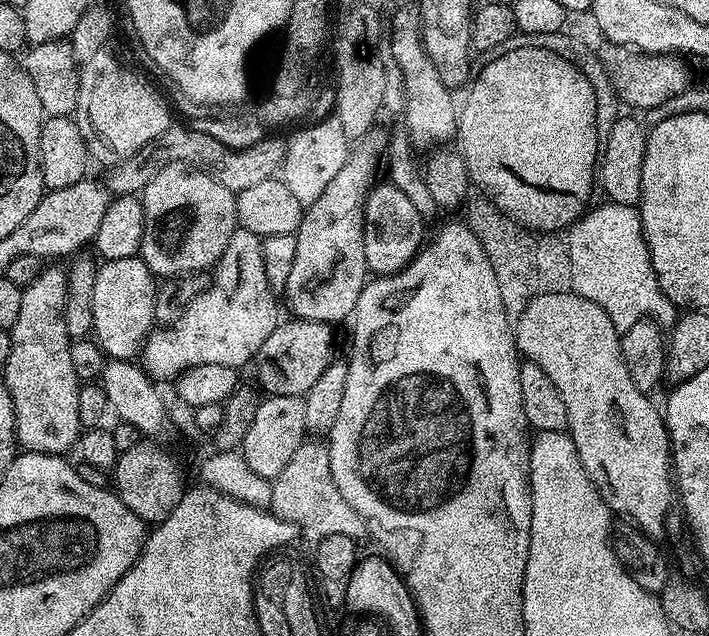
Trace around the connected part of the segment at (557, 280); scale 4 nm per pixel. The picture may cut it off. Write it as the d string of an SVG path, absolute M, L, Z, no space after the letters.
M479 190L469 191L466 197L468 217L466 223L472 233L482 242L490 266L498 278L498 290L502 290L502 306L510 318L518 318L528 304L544 294L566 292L571 289L570 258L563 243L555 244L555 239L533 234L503 216L491 200Z

